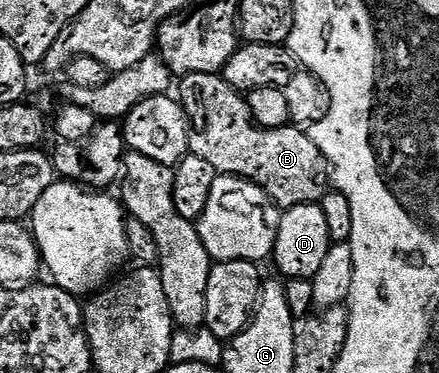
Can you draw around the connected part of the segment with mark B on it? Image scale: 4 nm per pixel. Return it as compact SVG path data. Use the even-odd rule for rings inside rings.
M186 74L180 79L179 90L180 86L181 94L179 93L179 101L181 105L185 107L185 115L189 117L189 149L192 154L201 157L202 160L207 160L207 164L211 164L211 168L215 168L218 175L228 176L238 180L244 180L244 178L246 178L247 181L254 182L254 184L257 185L254 187L256 187L260 193L266 194L282 211L290 210L291 207L298 206L299 204L320 203L321 197L327 193L331 186L331 167L304 129L298 128L293 124L280 126L279 128L271 128L270 130L258 126L249 111L246 95L242 93L242 91L235 89L231 84L227 84L227 80L221 74Z

